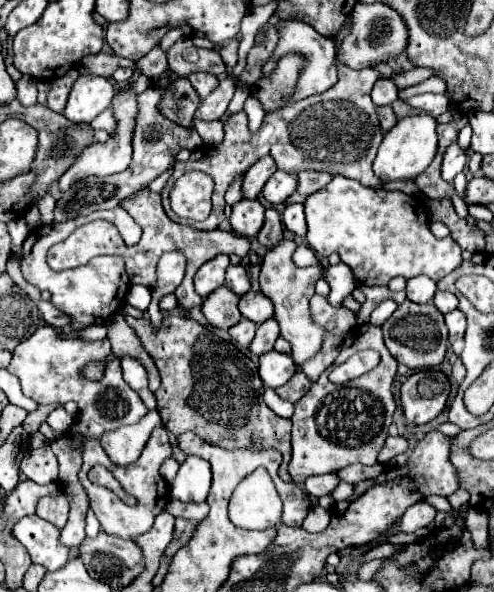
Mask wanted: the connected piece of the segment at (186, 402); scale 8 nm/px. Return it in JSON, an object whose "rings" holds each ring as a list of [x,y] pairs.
{"rings":[[[125,315],[125,321],[129,327],[137,333],[141,339],[145,351],[153,357],[159,373],[161,373],[161,387],[155,391],[157,397],[157,411],[161,415],[163,425],[171,433],[211,433],[211,443],[219,445],[223,449],[279,449],[283,455],[283,463],[279,467],[279,477],[285,481],[292,481],[287,471],[289,459],[291,459],[291,419],[277,417],[265,403],[263,403],[263,383],[257,375],[257,365],[241,353],[233,343],[227,343],[213,335],[207,327],[199,325],[193,319],[183,319],[177,315],[163,317],[161,329],[153,331],[151,321],[141,317],[129,317]]]}

